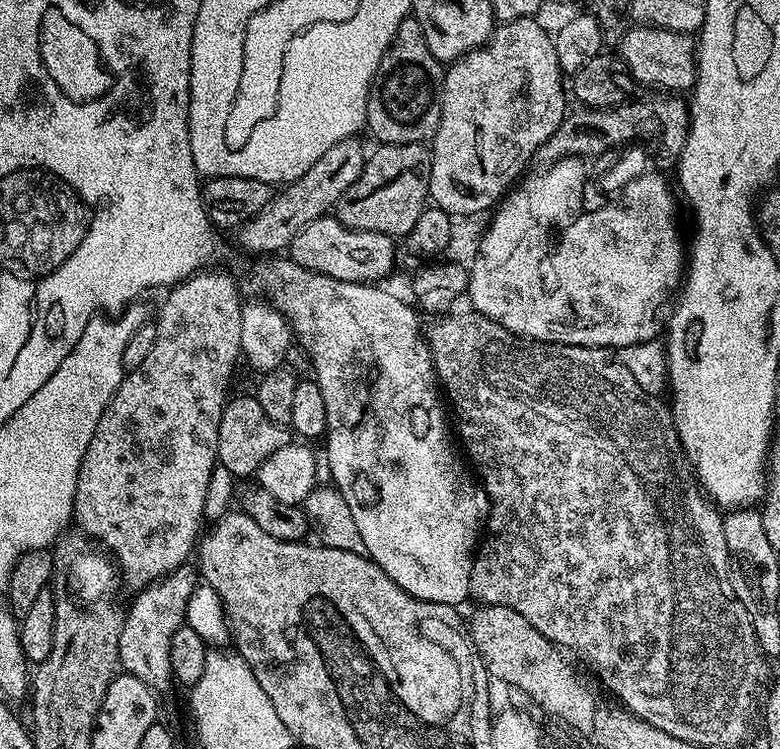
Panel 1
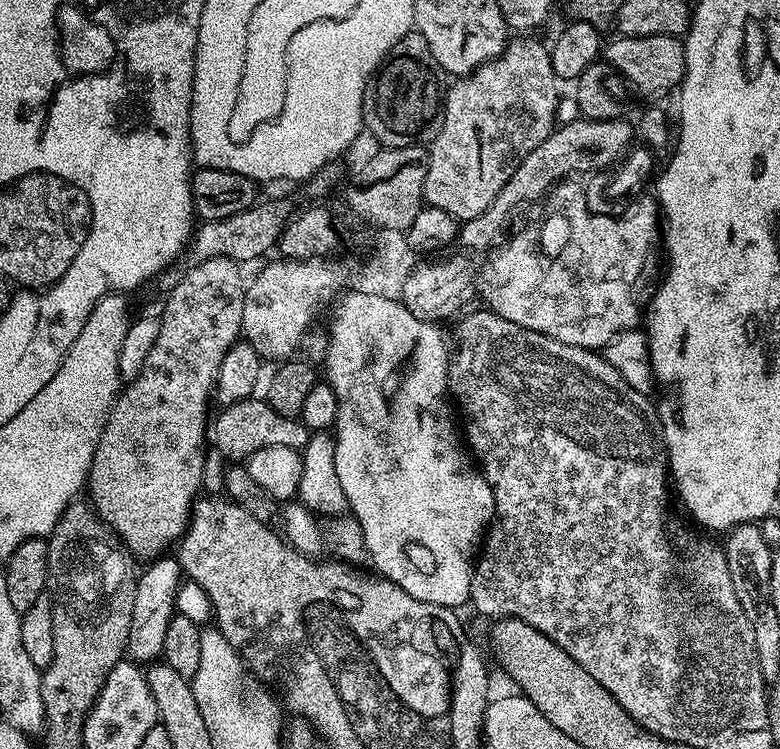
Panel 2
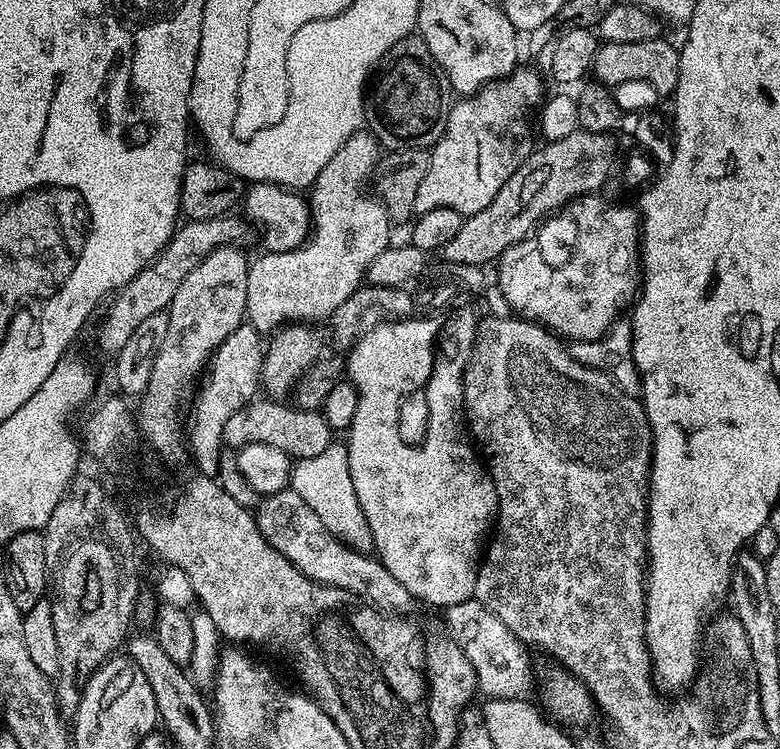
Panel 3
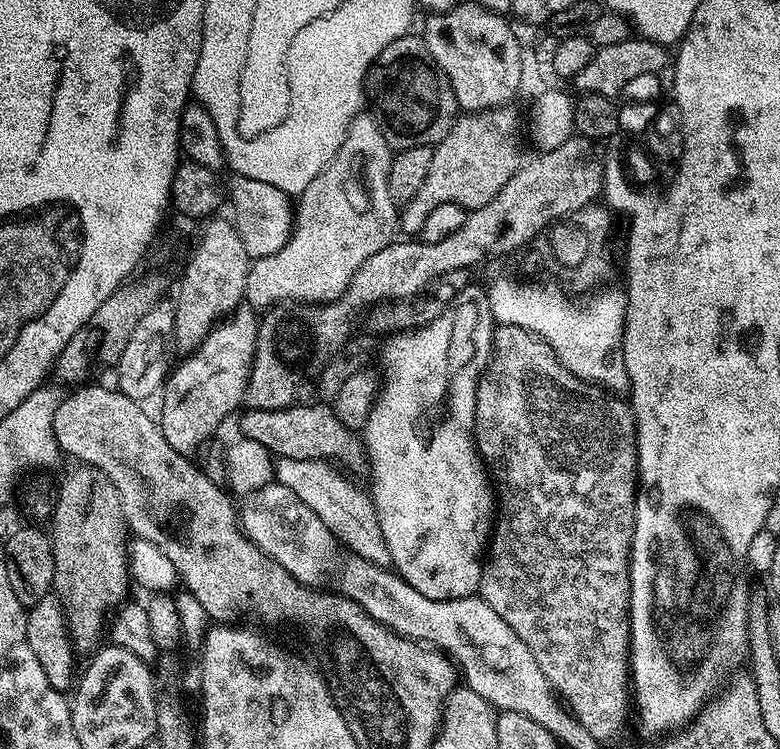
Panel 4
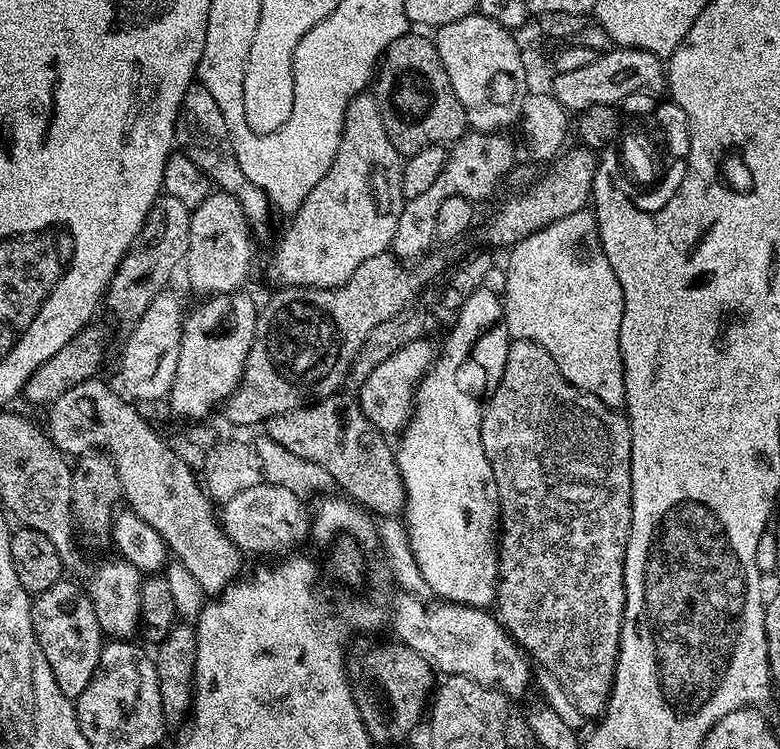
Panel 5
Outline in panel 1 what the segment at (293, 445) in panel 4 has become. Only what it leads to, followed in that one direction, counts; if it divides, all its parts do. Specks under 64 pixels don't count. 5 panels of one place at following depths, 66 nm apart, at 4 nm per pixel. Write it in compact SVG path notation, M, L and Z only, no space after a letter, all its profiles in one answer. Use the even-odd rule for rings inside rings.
M233 395L222 410L216 458L219 464L226 466L226 470L230 470L230 474L238 478L252 478L259 473L262 462L274 454L274 450L282 450L282 446L293 443L293 440L293 433L288 428L266 418L266 410L258 406L255 395Z

